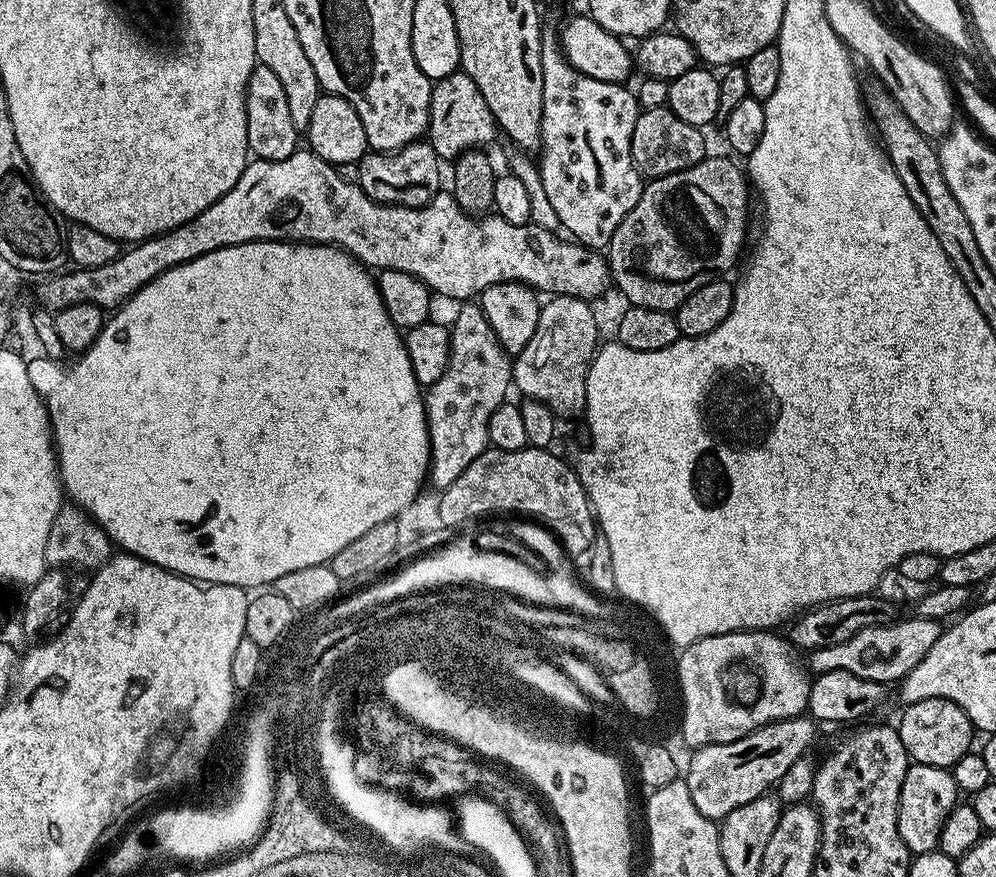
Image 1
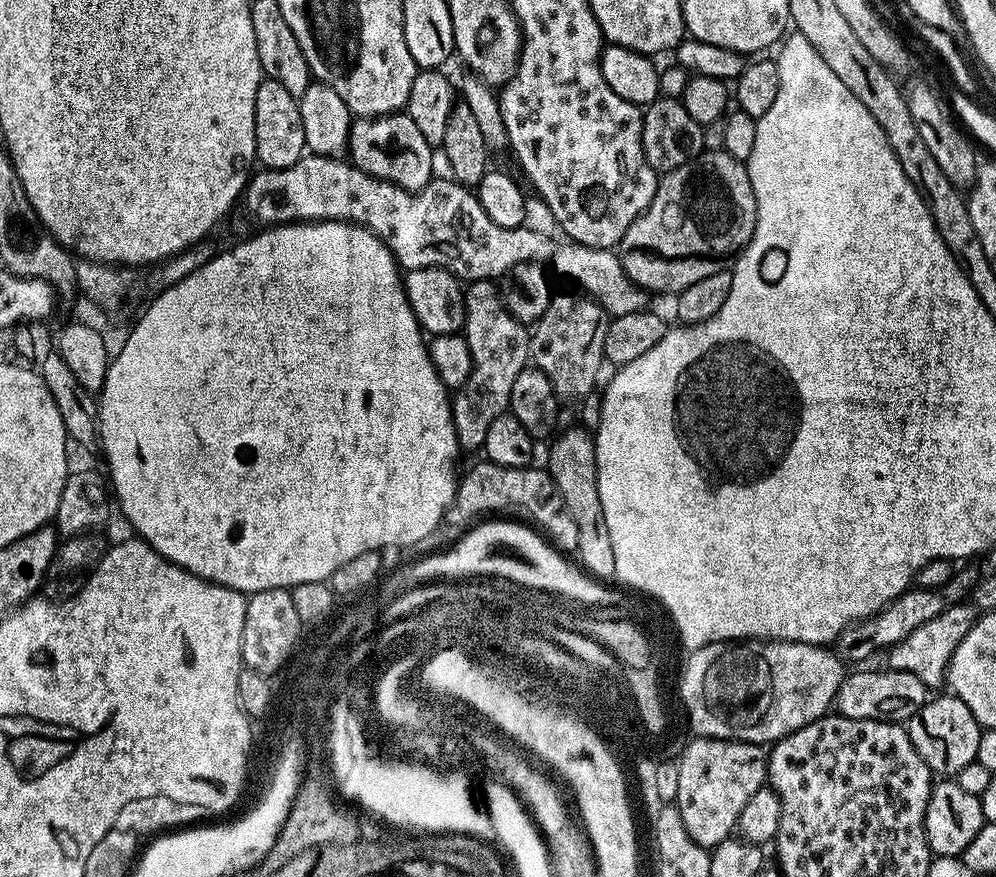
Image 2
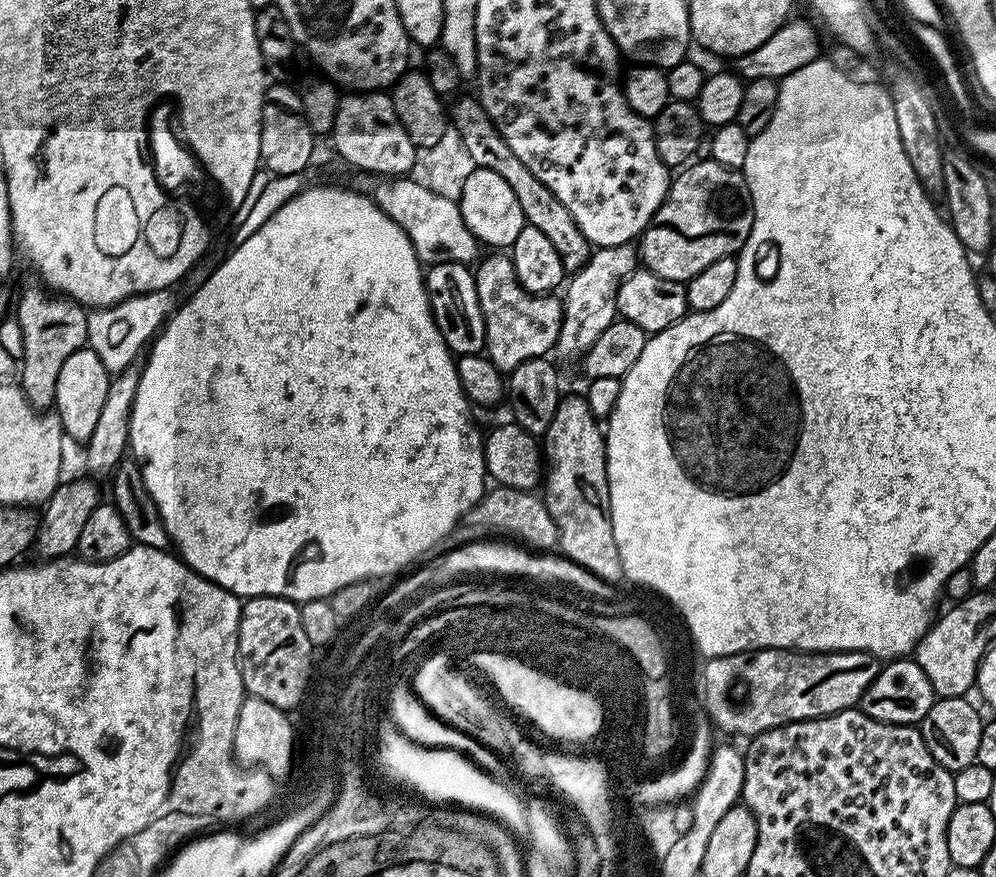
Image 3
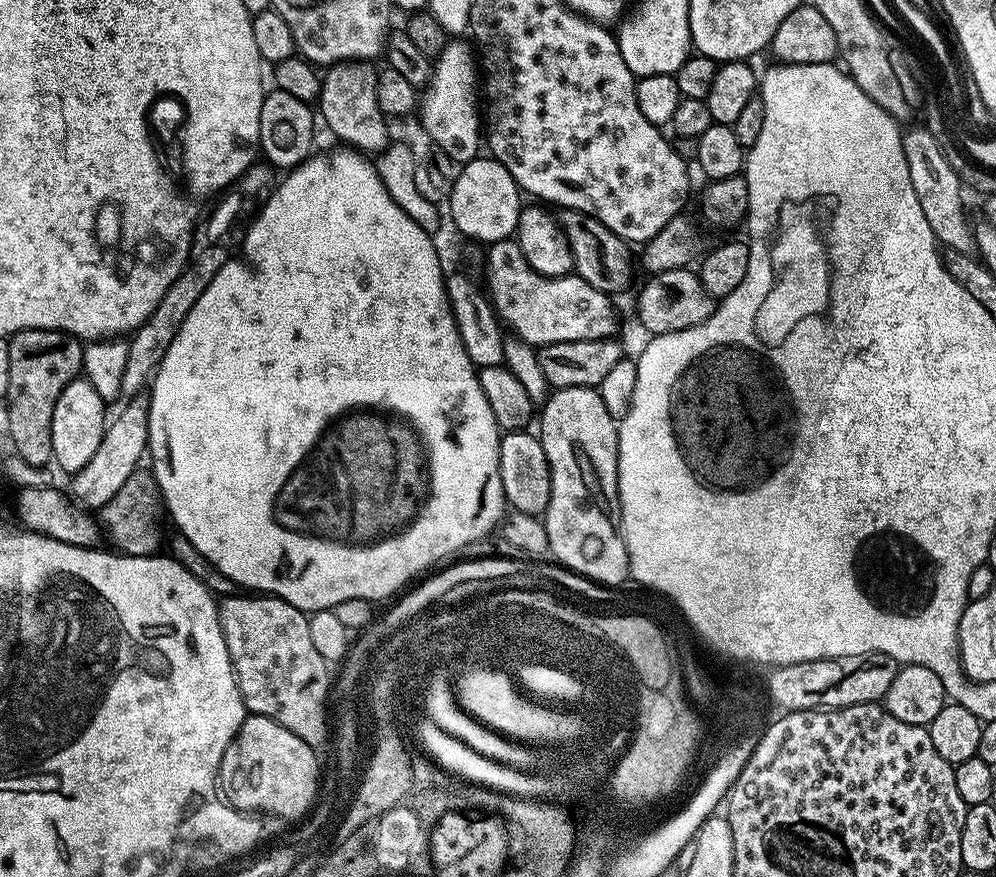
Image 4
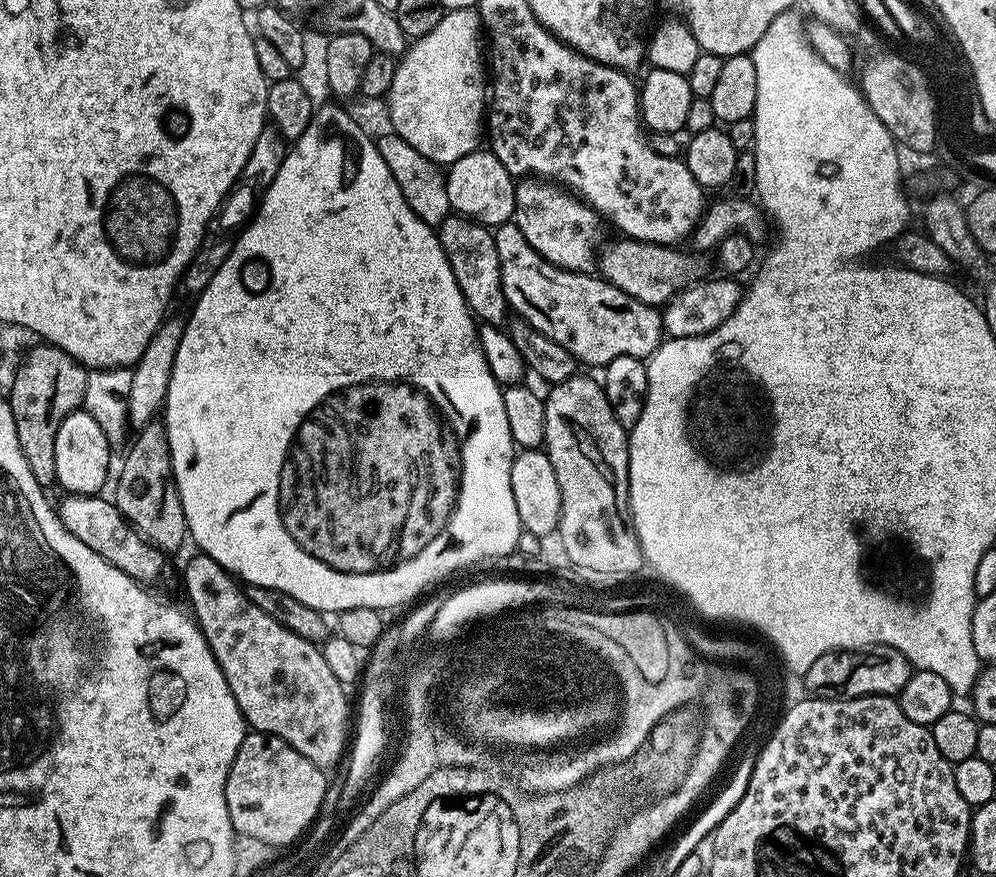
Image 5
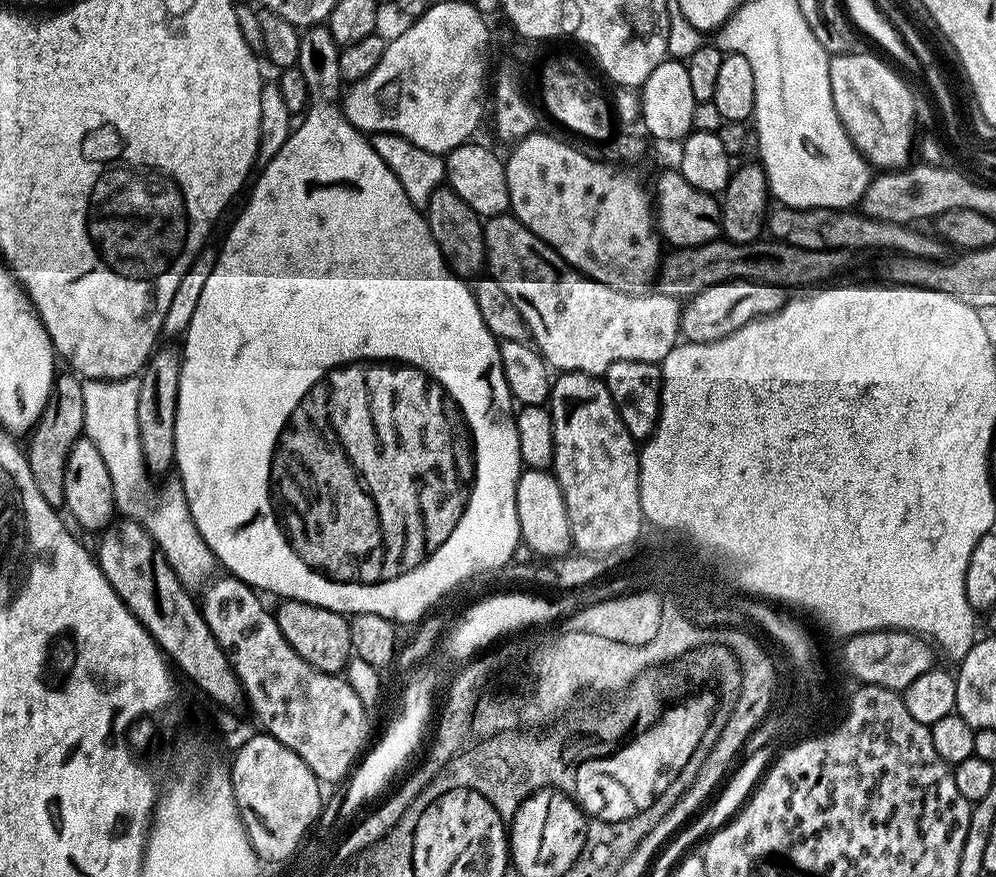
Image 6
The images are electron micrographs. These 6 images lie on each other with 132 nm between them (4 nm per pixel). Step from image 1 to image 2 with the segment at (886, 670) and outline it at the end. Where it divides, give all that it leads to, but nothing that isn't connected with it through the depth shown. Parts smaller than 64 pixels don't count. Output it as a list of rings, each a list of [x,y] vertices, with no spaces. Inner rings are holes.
[[[968,602],[950,606],[950,610],[942,610],[938,618],[930,618],[930,622],[923,622],[922,626],[914,629],[904,641],[890,648],[887,653],[889,654],[887,667],[897,672],[914,674],[914,678],[918,678],[918,682],[922,682],[930,690],[939,689],[936,687],[945,683],[948,663],[954,650],[958,650],[958,642],[966,638],[977,616],[977,609]]]

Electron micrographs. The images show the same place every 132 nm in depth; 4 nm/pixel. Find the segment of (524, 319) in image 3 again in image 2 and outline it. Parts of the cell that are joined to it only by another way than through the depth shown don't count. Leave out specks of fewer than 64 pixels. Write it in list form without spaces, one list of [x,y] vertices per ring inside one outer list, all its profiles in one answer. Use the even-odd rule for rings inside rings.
[[[473,280],[464,290],[466,318],[462,335],[470,346],[472,373],[470,378],[451,397],[452,421],[461,449],[483,449],[486,434],[494,418],[509,411],[510,390],[514,390],[514,378],[530,360],[530,332],[525,325],[509,314],[501,289],[490,280]]]

